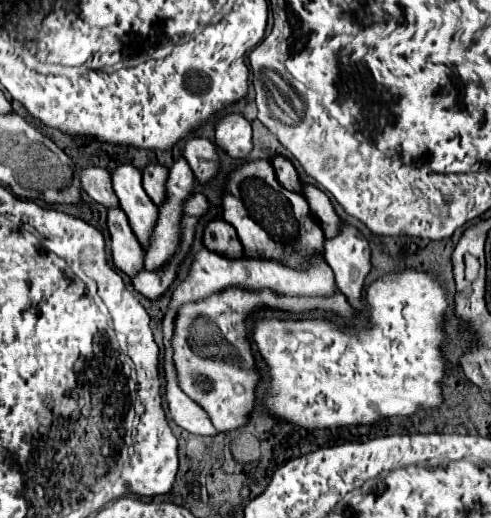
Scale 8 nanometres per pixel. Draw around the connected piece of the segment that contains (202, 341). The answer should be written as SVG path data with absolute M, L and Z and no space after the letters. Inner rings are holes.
M226 287L208 295L206 299L184 303L174 319L172 335L172 357L178 373L178 385L208 413L212 425L218 431L230 431L246 425L248 413L254 407L254 387L258 383L258 373L254 367L250 343L246 339L244 319L250 311L260 307L286 311L328 309L344 317L350 315L350 305L340 289L336 289L332 297L284 297L272 289Z

